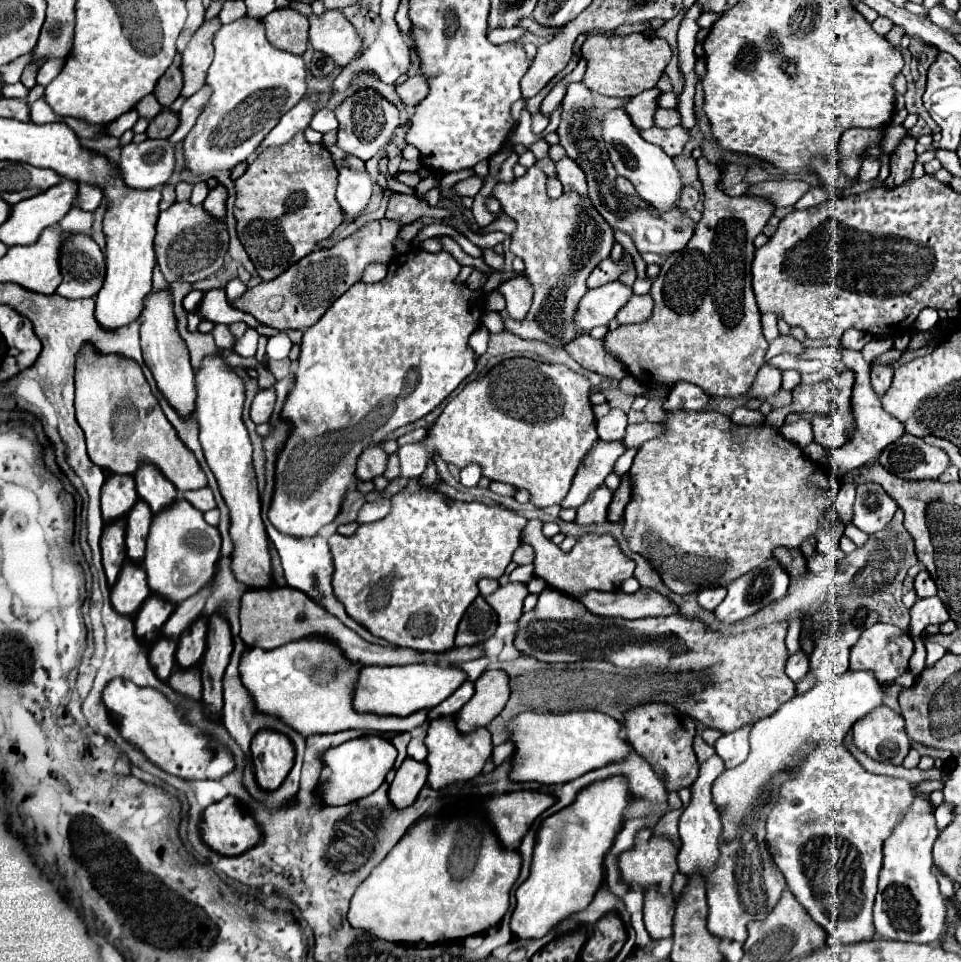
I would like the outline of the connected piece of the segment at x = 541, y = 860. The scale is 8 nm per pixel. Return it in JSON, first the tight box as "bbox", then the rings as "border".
{"bbox":[511,776,627,938],"border":[[[615,776],[581,790],[571,806],[543,820],[531,874],[515,892],[517,908],[511,916],[511,930],[517,938],[541,938],[559,920],[593,900],[603,880],[603,858],[621,830],[627,804],[627,780]]]}

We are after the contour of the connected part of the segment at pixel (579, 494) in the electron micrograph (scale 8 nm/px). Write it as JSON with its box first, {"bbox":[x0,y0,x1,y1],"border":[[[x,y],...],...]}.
{"bbox":[561,440,625,508],"border":[[[597,440],[597,444],[593,444],[593,448],[589,450],[589,456],[581,460],[581,468],[577,468],[571,490],[561,502],[561,506],[579,508],[587,500],[587,496],[603,484],[603,480],[613,470],[613,464],[623,452],[625,448],[621,448],[621,440],[615,440],[615,442]]]}

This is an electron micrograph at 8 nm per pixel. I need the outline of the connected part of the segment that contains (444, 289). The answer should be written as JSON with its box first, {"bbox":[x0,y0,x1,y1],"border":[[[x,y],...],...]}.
{"bbox":[269,252,485,536],"border":[[[405,252],[397,258],[393,258],[389,262],[389,274],[377,282],[377,284],[365,284],[359,281],[351,288],[349,292],[345,292],[337,302],[333,302],[333,306],[323,314],[323,318],[313,324],[311,328],[305,330],[303,340],[301,340],[301,354],[297,360],[297,370],[295,370],[295,386],[291,388],[287,402],[283,406],[283,418],[293,422],[293,432],[289,436],[289,442],[285,444],[285,450],[279,454],[277,460],[277,482],[275,482],[275,496],[273,496],[273,504],[269,508],[269,520],[271,524],[283,532],[283,534],[291,534],[291,536],[315,536],[325,524],[333,522],[333,518],[337,516],[343,500],[345,500],[345,492],[349,488],[349,482],[355,474],[355,462],[357,456],[373,442],[383,442],[385,434],[397,430],[399,426],[405,426],[409,422],[415,422],[419,418],[423,418],[425,414],[429,414],[433,408],[437,408],[473,370],[475,370],[475,362],[477,356],[473,352],[473,348],[469,346],[469,336],[479,328],[481,324],[481,316],[483,316],[483,302],[485,302],[485,294],[483,290],[471,290],[467,288],[465,282],[457,282],[459,276],[459,262],[449,254],[449,252]]]}

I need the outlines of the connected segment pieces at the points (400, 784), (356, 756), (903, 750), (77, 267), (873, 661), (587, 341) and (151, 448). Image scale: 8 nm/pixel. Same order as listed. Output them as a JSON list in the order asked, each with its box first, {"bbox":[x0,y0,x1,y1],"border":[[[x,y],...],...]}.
[{"bbox":[389,758,427,808],"border":[[[405,758],[401,768],[395,774],[395,780],[391,782],[389,788],[389,800],[397,806],[397,808],[407,808],[415,802],[417,794],[421,792],[421,788],[427,784],[427,764],[425,762],[417,762],[413,758]]]},{"bbox":[321,734,397,806],"border":[[[369,734],[341,744],[337,748],[337,752],[333,752],[333,748],[331,748],[323,756],[325,766],[331,772],[321,786],[321,798],[325,800],[325,804],[335,806],[335,804],[349,804],[349,802],[369,796],[371,792],[377,790],[379,784],[383,784],[387,772],[395,764],[395,758],[397,758],[397,748],[389,740],[385,740],[381,736],[369,736]]]},{"bbox":[853,706,911,764],"border":[[[887,706],[853,724],[853,744],[869,758],[887,764],[901,764],[911,746],[903,718]]]},{"bbox":[57,234,105,300],"border":[[[71,234],[61,248],[61,274],[63,282],[57,288],[59,296],[71,300],[95,298],[95,294],[101,290],[101,284],[105,282],[105,258],[97,242],[85,234]]]},{"bbox":[849,622,915,682],"border":[[[879,622],[861,634],[857,644],[851,648],[849,662],[851,662],[851,670],[873,670],[879,682],[893,682],[895,678],[899,678],[909,670],[909,660],[913,652],[915,652],[913,638],[907,632],[903,632],[893,624]]]},{"bbox":[565,334,627,380],"border":[[[589,334],[579,336],[577,340],[569,342],[565,350],[587,370],[605,376],[609,380],[623,380],[627,376],[625,366],[611,354],[605,352],[603,340],[595,340]]]},{"bbox":[75,344,207,492],"border":[[[85,344],[81,356],[77,356],[75,388],[77,422],[85,432],[89,458],[97,466],[115,474],[133,474],[141,460],[149,460],[161,468],[179,492],[207,486],[207,476],[199,466],[197,456],[165,418],[159,400],[151,392],[151,386],[135,360],[125,360],[121,354],[93,352],[93,348]]]}]

